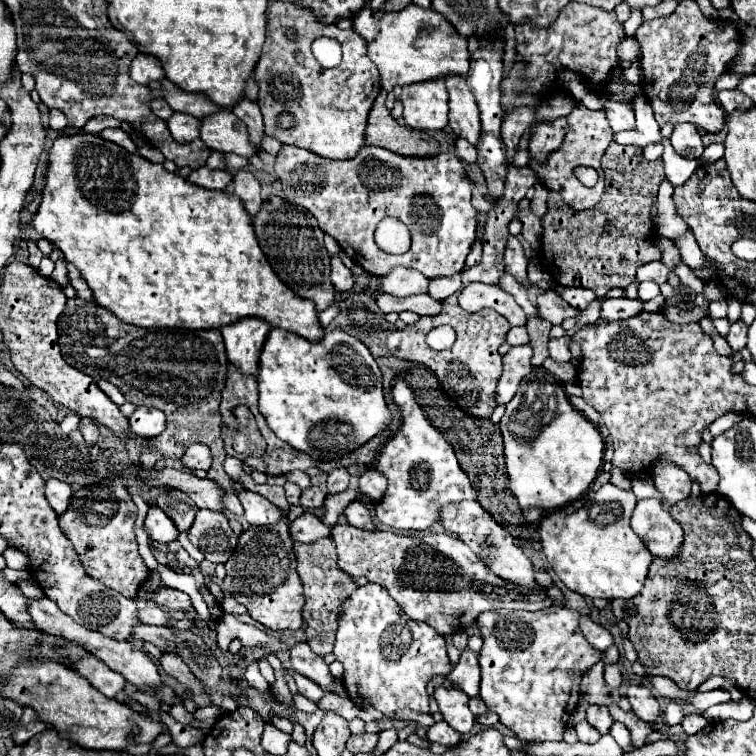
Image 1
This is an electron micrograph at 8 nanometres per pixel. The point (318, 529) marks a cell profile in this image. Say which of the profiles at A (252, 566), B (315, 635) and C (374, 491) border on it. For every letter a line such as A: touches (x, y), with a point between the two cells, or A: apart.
A: touches (289, 533)
B: touches (311, 542)
C: apart

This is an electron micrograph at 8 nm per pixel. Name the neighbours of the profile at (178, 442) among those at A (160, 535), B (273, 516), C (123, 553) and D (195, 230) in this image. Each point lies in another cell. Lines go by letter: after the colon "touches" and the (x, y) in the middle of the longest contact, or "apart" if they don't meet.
A: apart
B: touches (241, 504)
C: apart
D: touches (150, 327)

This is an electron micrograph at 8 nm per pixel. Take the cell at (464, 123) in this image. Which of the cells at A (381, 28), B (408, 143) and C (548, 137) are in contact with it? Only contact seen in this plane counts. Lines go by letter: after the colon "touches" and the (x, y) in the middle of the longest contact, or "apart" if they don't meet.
A: touches (455, 73)
B: apart
C: apart

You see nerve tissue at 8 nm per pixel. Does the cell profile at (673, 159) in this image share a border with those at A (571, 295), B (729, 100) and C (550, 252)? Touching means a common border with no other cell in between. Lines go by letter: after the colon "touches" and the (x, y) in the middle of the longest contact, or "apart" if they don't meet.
A: apart
B: apart
C: touches (663, 168)

